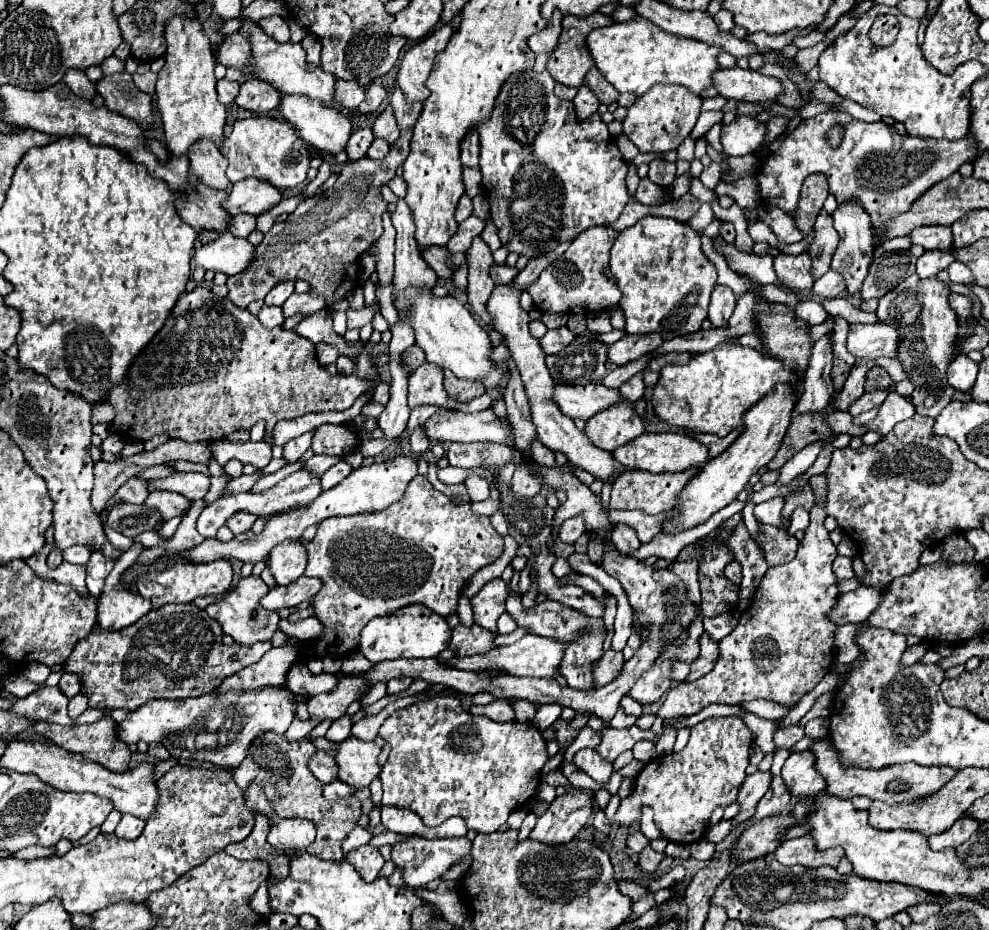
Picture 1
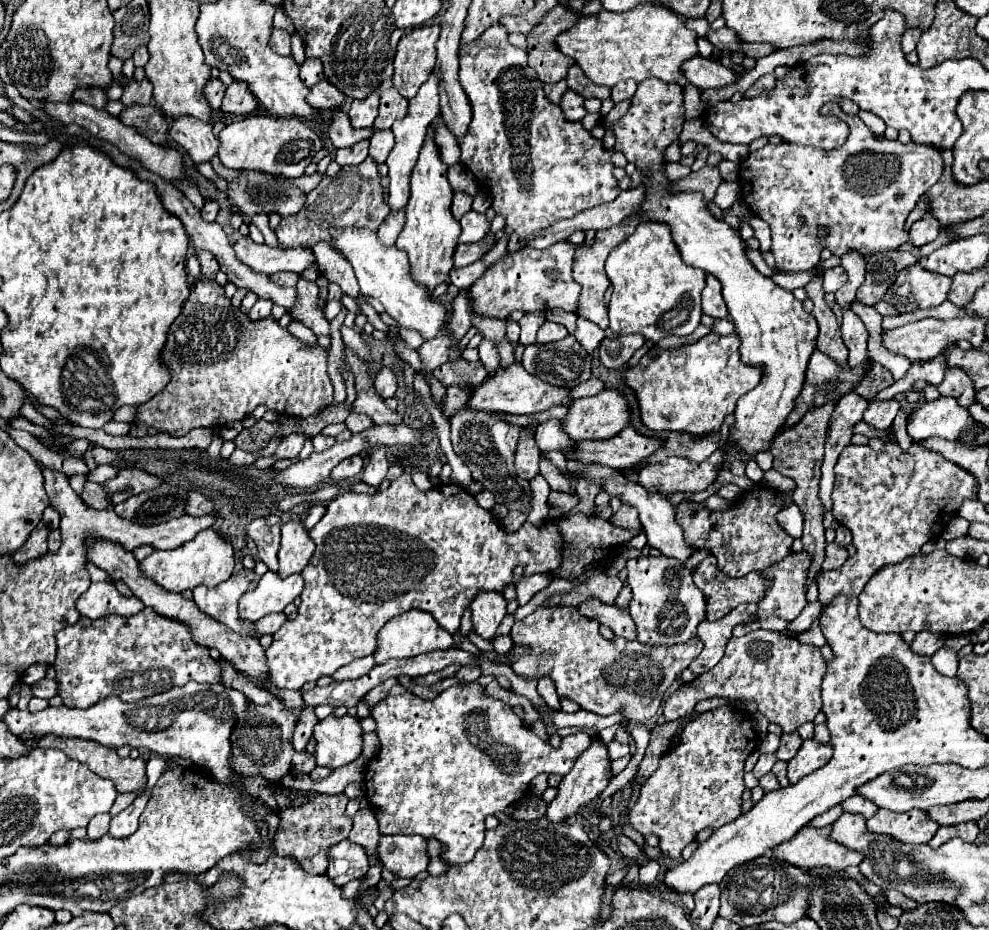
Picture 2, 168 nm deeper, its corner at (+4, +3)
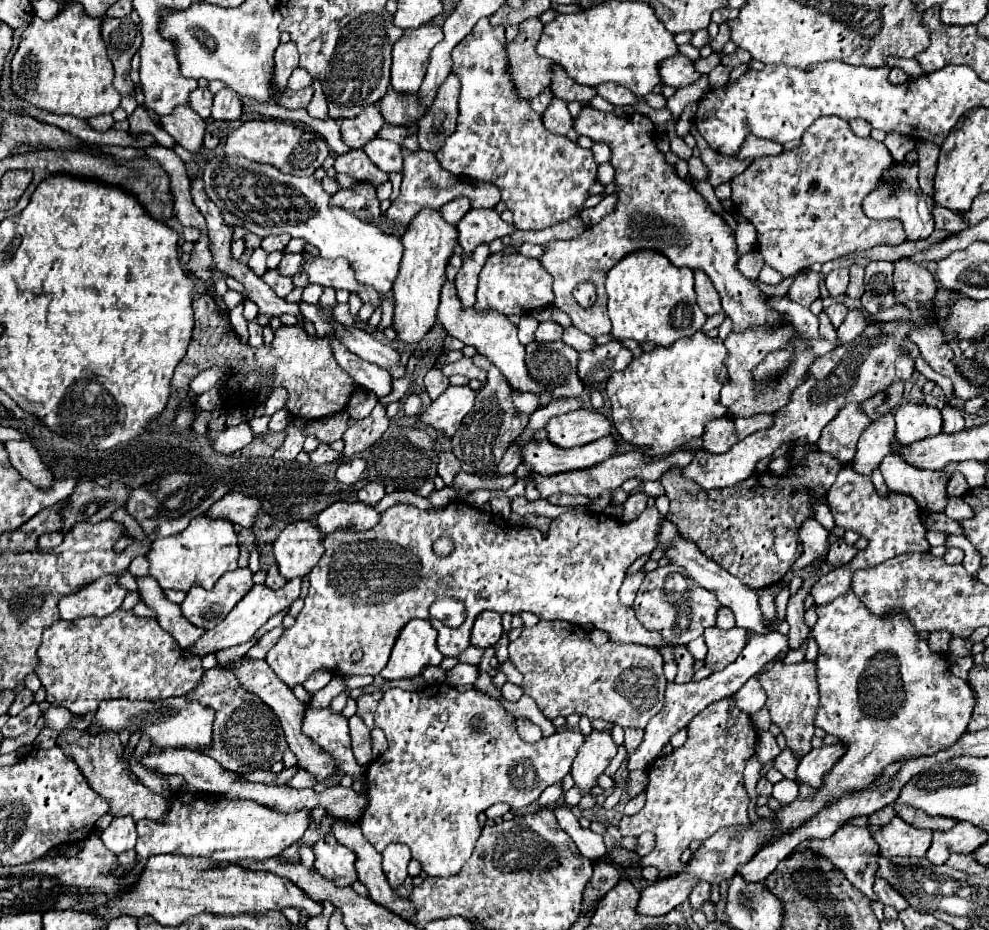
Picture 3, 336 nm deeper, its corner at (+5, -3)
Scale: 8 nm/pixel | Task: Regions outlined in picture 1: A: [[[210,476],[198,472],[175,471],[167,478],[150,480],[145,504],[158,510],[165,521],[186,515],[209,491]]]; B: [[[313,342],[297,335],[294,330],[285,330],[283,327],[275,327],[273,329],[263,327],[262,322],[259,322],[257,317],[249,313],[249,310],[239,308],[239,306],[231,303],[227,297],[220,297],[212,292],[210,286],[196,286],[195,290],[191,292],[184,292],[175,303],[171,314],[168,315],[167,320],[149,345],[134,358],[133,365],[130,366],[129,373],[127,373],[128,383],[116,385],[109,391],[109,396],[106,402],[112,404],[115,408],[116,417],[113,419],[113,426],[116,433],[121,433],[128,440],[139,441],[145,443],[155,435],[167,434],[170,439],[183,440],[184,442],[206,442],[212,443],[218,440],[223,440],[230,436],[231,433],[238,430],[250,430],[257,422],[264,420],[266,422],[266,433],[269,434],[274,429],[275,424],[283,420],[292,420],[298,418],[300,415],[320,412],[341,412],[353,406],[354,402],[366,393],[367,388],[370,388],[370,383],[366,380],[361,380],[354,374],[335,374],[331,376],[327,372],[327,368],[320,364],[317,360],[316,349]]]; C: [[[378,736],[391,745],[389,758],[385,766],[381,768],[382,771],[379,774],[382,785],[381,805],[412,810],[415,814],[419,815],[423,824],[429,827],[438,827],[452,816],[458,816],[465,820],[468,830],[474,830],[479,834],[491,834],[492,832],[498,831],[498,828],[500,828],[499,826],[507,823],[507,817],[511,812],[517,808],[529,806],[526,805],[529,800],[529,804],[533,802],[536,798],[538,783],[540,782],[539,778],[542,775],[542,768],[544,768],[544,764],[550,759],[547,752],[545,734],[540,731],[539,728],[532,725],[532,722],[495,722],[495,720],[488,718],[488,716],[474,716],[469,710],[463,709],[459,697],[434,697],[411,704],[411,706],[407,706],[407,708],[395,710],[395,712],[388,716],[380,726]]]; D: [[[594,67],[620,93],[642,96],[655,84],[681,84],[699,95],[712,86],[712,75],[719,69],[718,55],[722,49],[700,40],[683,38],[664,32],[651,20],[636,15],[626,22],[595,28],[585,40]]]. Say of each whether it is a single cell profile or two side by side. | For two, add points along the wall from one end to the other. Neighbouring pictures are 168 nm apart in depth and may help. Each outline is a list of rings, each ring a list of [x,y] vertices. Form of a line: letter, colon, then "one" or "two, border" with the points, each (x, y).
A: two, border (148, 493), (154, 490), (176, 491), (187, 497), (193, 504)
B: one
C: one
D: one

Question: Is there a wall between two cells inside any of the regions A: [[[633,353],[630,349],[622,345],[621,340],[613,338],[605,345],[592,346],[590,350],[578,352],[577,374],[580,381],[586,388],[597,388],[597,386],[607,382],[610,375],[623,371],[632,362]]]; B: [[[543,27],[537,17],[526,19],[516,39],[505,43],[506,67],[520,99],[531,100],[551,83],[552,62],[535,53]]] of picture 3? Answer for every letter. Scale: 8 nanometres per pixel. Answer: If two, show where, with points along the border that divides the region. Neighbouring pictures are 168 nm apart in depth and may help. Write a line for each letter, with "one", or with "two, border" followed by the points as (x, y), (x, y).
A: one
B: one

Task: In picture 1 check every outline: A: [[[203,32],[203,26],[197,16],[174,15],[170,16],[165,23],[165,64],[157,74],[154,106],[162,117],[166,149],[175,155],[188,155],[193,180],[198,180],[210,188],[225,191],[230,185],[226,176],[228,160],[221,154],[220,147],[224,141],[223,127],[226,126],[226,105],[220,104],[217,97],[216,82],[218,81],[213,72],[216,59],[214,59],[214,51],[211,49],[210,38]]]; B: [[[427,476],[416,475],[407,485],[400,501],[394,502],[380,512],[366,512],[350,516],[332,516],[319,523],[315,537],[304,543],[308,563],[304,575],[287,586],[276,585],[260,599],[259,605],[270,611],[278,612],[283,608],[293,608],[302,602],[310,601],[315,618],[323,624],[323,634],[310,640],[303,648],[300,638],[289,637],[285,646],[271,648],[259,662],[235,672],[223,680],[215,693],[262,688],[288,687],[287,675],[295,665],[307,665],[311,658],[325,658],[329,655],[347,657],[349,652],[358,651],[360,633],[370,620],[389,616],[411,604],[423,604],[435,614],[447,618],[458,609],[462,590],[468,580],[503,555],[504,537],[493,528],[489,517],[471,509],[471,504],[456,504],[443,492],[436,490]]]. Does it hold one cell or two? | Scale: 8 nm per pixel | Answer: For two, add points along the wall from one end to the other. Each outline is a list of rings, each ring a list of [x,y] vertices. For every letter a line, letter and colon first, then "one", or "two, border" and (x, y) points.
A: two, border (219, 147), (210, 138), (200, 138), (189, 147), (188, 154)
B: two, border (303, 575), (316, 577), (321, 582), (319, 590), (310, 601)

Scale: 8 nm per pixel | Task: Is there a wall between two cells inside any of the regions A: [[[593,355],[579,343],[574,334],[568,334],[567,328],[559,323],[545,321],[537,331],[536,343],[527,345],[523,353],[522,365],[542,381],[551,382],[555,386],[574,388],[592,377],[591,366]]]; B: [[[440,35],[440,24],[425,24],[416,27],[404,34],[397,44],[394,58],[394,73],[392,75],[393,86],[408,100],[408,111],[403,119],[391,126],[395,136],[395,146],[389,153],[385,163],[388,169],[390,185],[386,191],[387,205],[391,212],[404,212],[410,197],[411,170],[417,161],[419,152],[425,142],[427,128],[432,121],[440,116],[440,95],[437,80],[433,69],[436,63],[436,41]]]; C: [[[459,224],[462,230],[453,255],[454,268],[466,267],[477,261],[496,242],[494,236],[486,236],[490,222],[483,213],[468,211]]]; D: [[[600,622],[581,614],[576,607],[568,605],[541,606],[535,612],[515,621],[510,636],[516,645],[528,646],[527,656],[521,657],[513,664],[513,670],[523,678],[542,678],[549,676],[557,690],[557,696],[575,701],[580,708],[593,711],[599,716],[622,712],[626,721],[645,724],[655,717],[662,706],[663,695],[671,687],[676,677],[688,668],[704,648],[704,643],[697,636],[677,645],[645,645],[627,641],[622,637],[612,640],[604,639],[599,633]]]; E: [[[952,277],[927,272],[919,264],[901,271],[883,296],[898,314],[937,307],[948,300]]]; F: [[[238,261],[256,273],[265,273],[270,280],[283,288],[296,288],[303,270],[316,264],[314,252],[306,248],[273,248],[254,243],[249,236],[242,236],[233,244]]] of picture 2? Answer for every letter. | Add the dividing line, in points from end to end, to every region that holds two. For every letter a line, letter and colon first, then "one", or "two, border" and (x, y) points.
A: two, border (567, 333), (562, 338), (552, 342), (536, 343)
B: two, border (432, 74), (420, 86), (418, 91), (407, 99)
C: two, border (486, 237), (473, 243), (458, 243)
D: one
E: one
F: two, border (300, 274), (290, 270), (279, 270), (270, 276)

